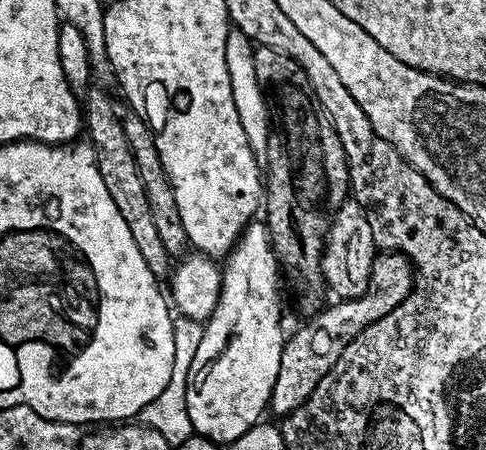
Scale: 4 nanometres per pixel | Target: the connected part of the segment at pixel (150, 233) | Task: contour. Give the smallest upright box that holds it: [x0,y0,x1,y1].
[84,86,172,278]

